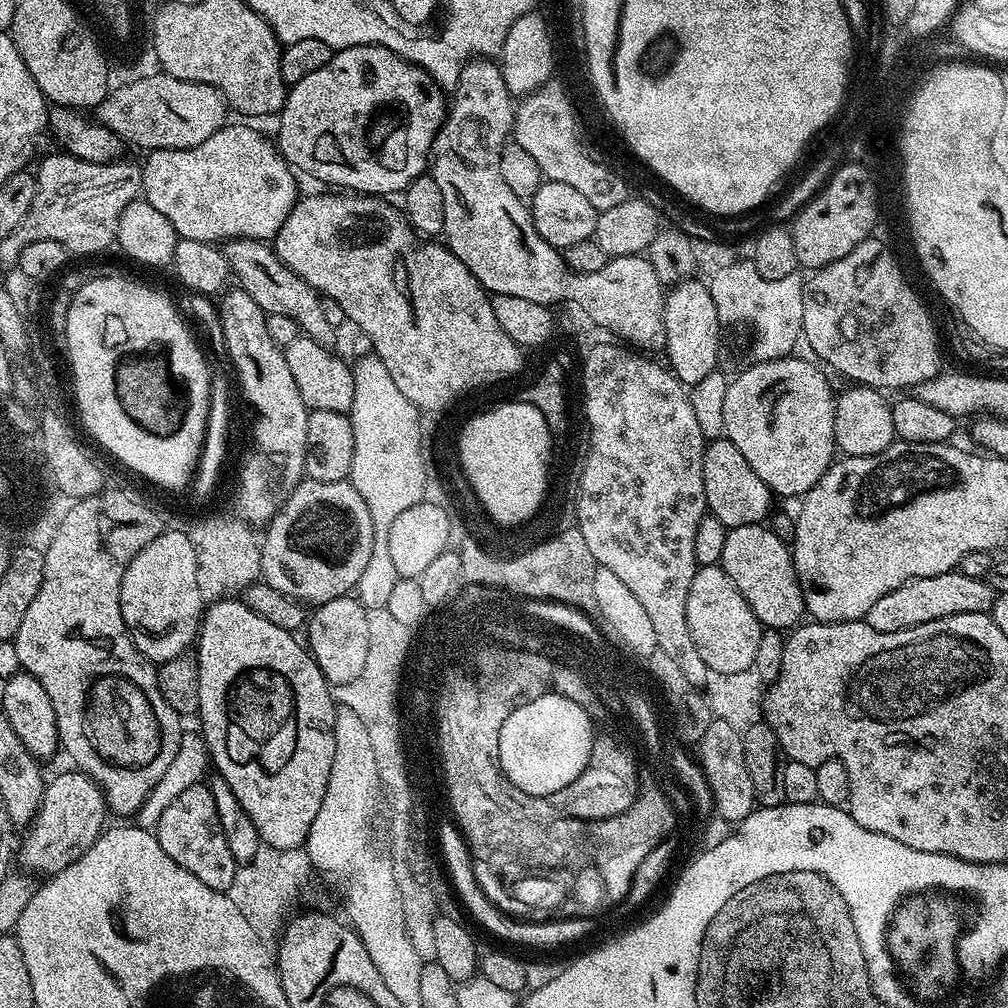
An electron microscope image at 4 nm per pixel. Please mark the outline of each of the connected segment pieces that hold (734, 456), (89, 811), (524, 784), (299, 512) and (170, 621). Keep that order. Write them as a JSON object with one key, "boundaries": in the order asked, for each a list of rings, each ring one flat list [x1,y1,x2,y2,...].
{"boundaries":[[[719,438,707,445,702,458,702,482,706,486,707,511,718,522,722,522,726,527,737,528,747,524,759,524,769,519,773,511,774,493,771,488,754,474,750,462,727,438]],[[71,771,60,772,45,783,36,816,27,825,24,841,18,844,19,867,32,874,41,872,44,878,66,870,66,866,82,858,106,827,104,791,85,772]],[[554,691,533,700,524,700,512,713,508,714,501,728,501,740,498,742,498,767,502,776,519,791,528,796,550,798,558,790,570,786,578,774,582,774,590,758,593,741,593,723,587,709,570,698]],[[307,478,284,500,262,532,261,570,263,583,282,590,290,598,305,606,319,606,339,596,349,595,362,578,374,550,374,522,370,522,370,510,348,480,318,482]],[[165,530,154,542,138,550,122,578,120,605,134,646,153,665,185,655,193,647,206,601,198,588,194,546,186,533]]]}

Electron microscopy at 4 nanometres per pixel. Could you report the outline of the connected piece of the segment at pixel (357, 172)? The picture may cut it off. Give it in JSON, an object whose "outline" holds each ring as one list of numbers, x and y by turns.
{"outline":[[377,44,341,48,322,70,314,70,314,74,287,89,278,119,280,154,297,173,305,172,324,184,333,184,336,190,392,198,395,192,403,193,414,178,425,175,430,153,445,124,446,92,425,68,403,60,389,48]]}

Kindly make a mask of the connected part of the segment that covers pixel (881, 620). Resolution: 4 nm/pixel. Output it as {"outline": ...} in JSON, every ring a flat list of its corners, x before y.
{"outline":[[953,570,934,574,930,578,911,580,898,586,898,590,890,590,890,594,882,594,882,598,878,598,874,606,870,606,866,619,870,626,874,626,874,630,910,630,914,626,922,626,938,618,950,618,950,614,991,613,997,595,987,579,971,575,964,570]]}

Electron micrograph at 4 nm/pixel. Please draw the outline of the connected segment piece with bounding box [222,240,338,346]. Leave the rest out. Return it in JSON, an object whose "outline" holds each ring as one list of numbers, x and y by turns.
{"outline":[[229,240,222,248,229,269,238,279,239,287,246,290,246,294,250,294,250,298,254,298,254,302,258,302,258,306,268,316,274,314,282,314,286,318,290,318,296,323,297,329,303,335,311,338,314,342,325,346,335,345,337,329,334,329,326,322,325,315,322,314,322,297,319,292,316,292,302,278,298,278,298,274,294,274,294,270,290,270,280,261,275,247,271,243,263,240]]}

